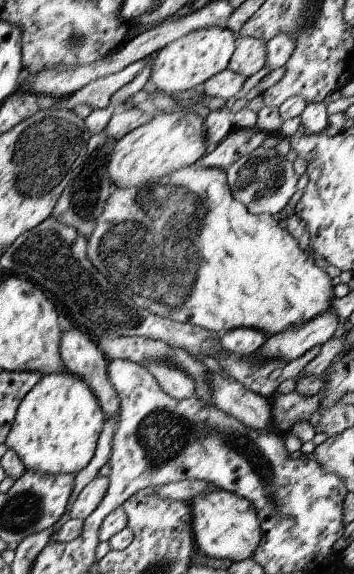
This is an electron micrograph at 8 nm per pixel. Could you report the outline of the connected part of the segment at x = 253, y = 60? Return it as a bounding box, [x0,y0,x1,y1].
[227,37,266,77]

